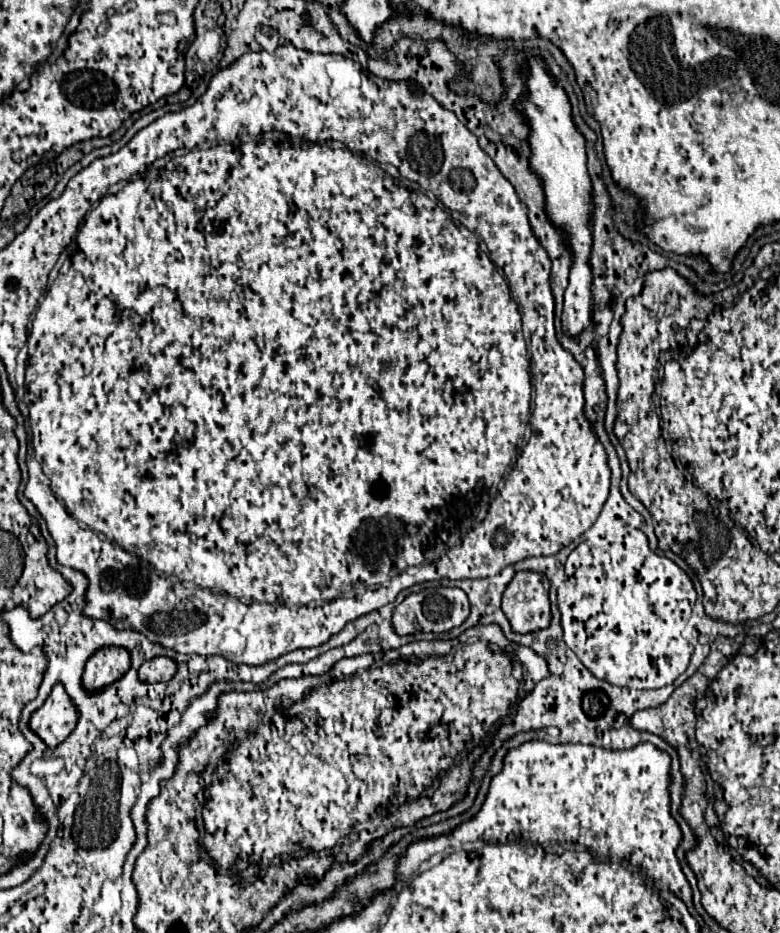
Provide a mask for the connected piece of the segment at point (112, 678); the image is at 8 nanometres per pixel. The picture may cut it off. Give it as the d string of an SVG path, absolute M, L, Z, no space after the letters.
M101 648L95 652L83 672L83 688L87 692L99 692L117 682L129 670L129 652L123 648Z

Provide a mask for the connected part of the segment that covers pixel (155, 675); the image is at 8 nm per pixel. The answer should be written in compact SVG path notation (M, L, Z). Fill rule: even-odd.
M153 658L153 660L147 660L145 664L141 664L139 668L139 680L141 682L167 682L175 676L175 670L177 670L177 664L169 658Z

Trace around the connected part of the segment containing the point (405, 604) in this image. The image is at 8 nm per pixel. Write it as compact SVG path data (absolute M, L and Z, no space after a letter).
M429 588L429 590L421 590L415 594L409 594L399 606L395 606L393 612L393 630L399 636L411 636L415 632L449 632L455 626L461 626L469 616L469 600L467 594L461 588Z

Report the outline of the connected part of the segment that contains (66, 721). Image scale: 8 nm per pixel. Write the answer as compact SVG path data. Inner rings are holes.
M55 684L45 704L33 712L29 728L47 744L47 748L57 748L77 724L77 710L67 696L63 684Z

